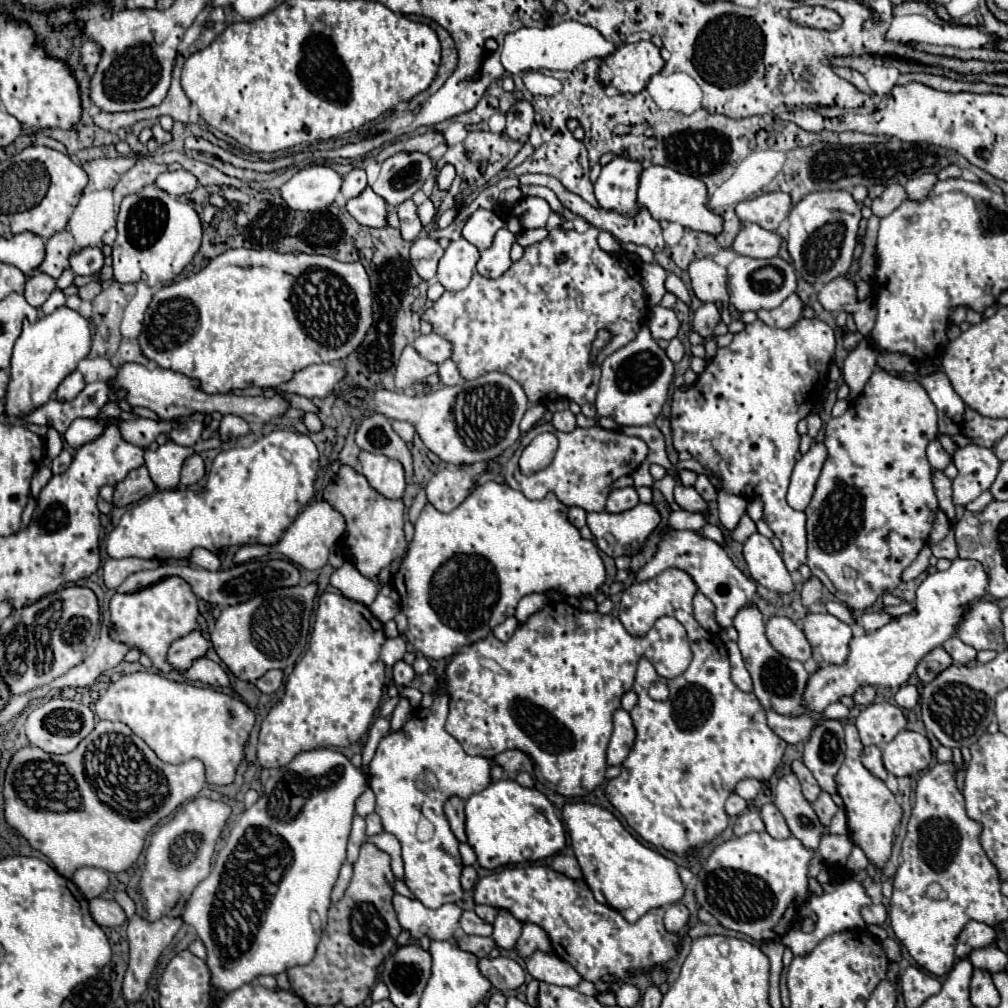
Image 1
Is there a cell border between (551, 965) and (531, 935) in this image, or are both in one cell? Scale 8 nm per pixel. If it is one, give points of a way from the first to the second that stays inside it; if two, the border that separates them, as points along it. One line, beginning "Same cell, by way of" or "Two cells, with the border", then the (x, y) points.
Two cells, with the border (525, 961), (534, 956), (536, 952), (542, 952), (542, 954), (546, 954), (546, 956), (555, 955)

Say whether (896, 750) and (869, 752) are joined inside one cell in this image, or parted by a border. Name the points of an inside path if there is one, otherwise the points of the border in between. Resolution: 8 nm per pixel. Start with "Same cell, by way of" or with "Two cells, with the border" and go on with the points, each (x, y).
Two cells, with the border (881, 749), (883, 763), (886, 767), (886, 770), (889, 773)

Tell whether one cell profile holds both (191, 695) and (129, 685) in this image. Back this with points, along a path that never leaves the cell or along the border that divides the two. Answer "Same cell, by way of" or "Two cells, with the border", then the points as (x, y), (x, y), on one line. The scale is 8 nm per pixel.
Same cell, by way of (160, 690)

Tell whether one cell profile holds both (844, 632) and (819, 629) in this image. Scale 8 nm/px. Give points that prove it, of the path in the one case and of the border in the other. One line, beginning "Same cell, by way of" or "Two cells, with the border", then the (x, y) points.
Same cell, by way of (822, 630)

